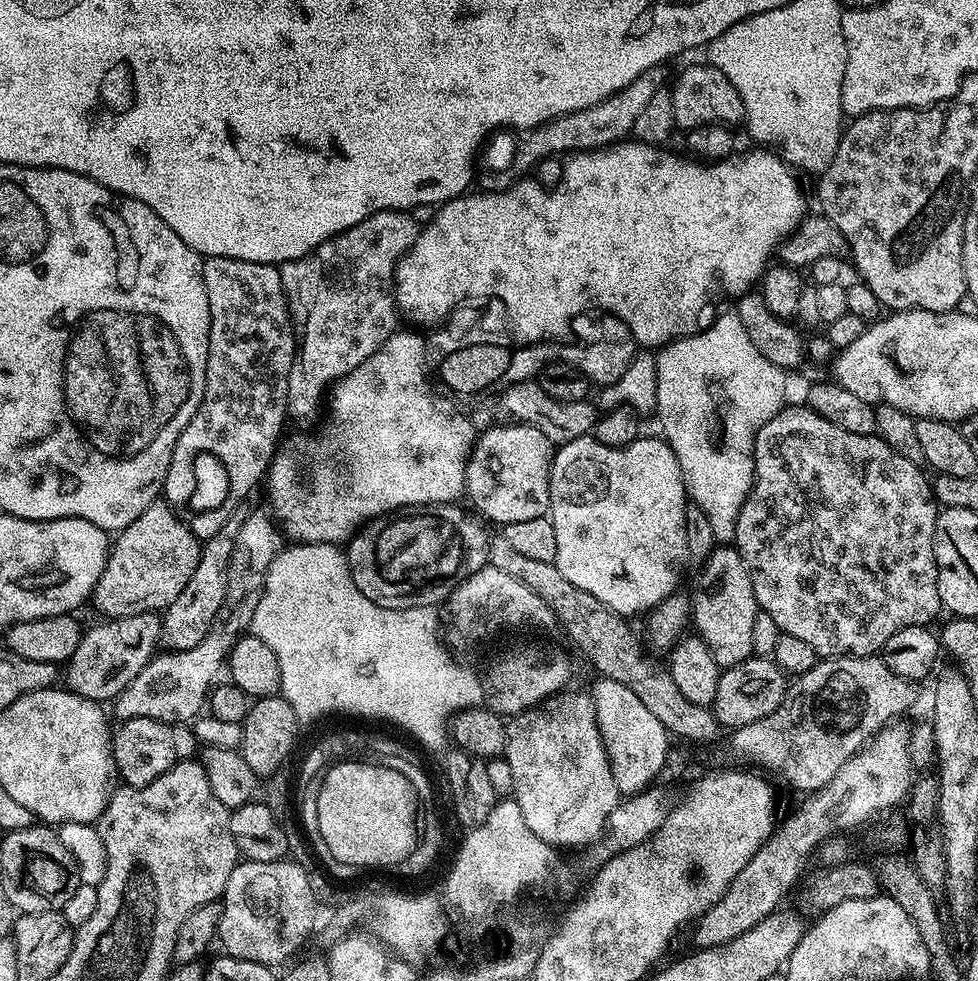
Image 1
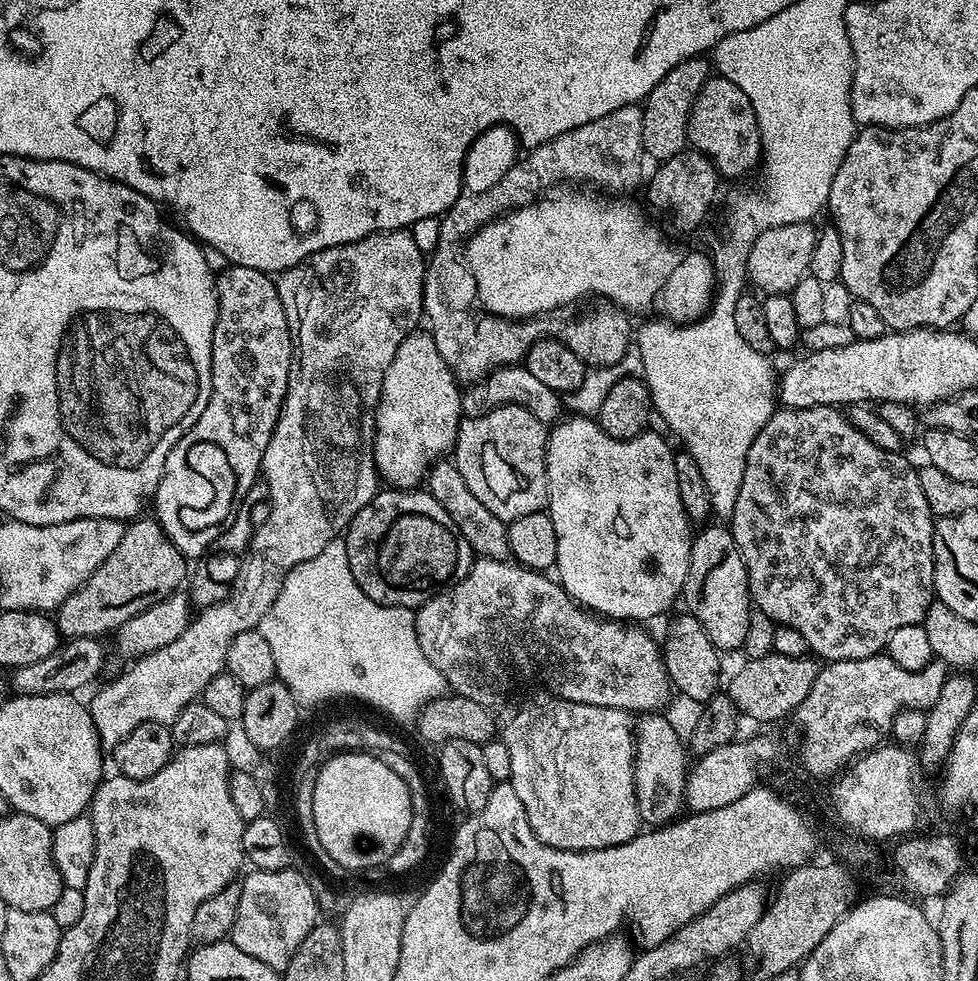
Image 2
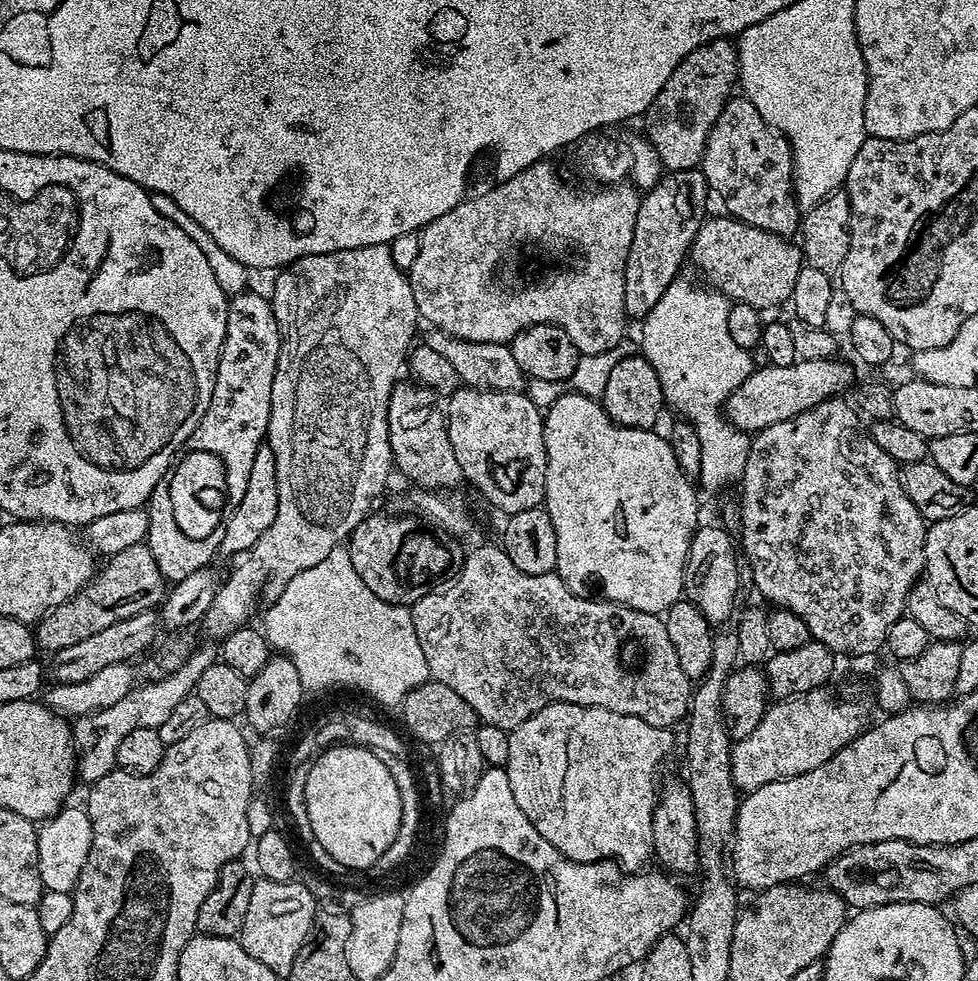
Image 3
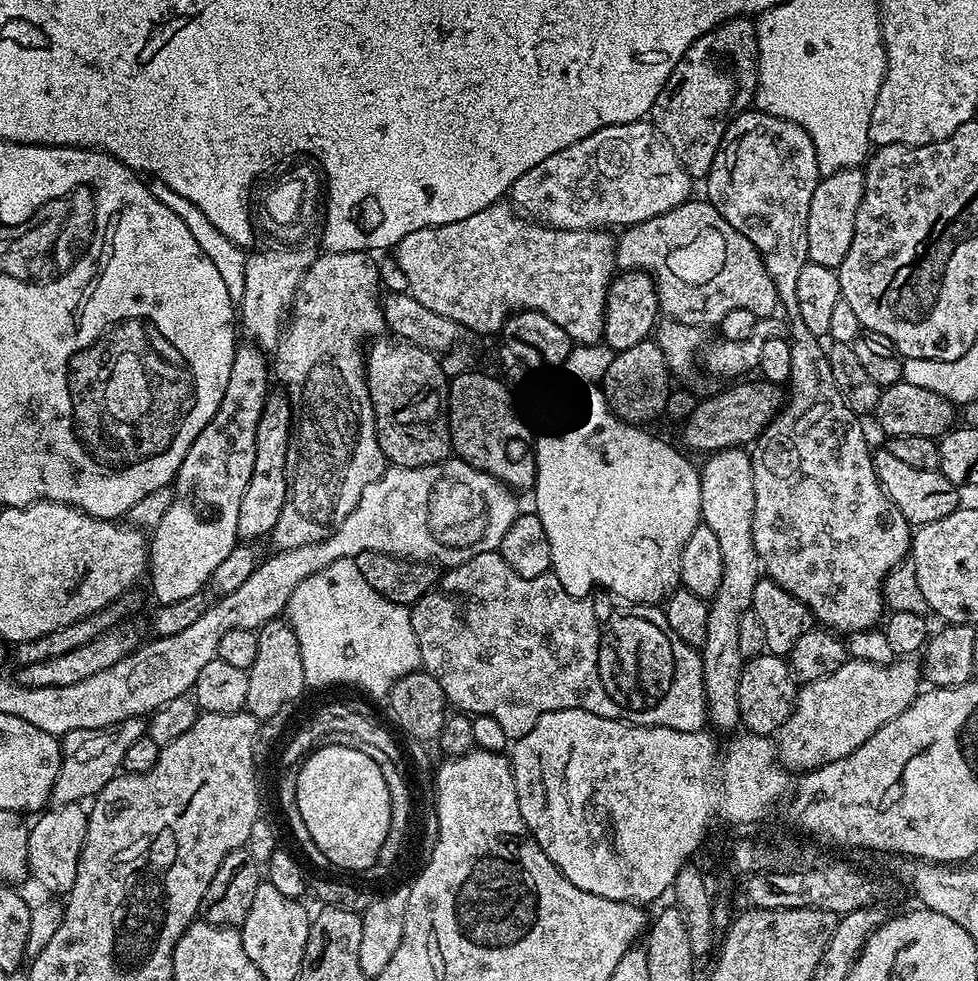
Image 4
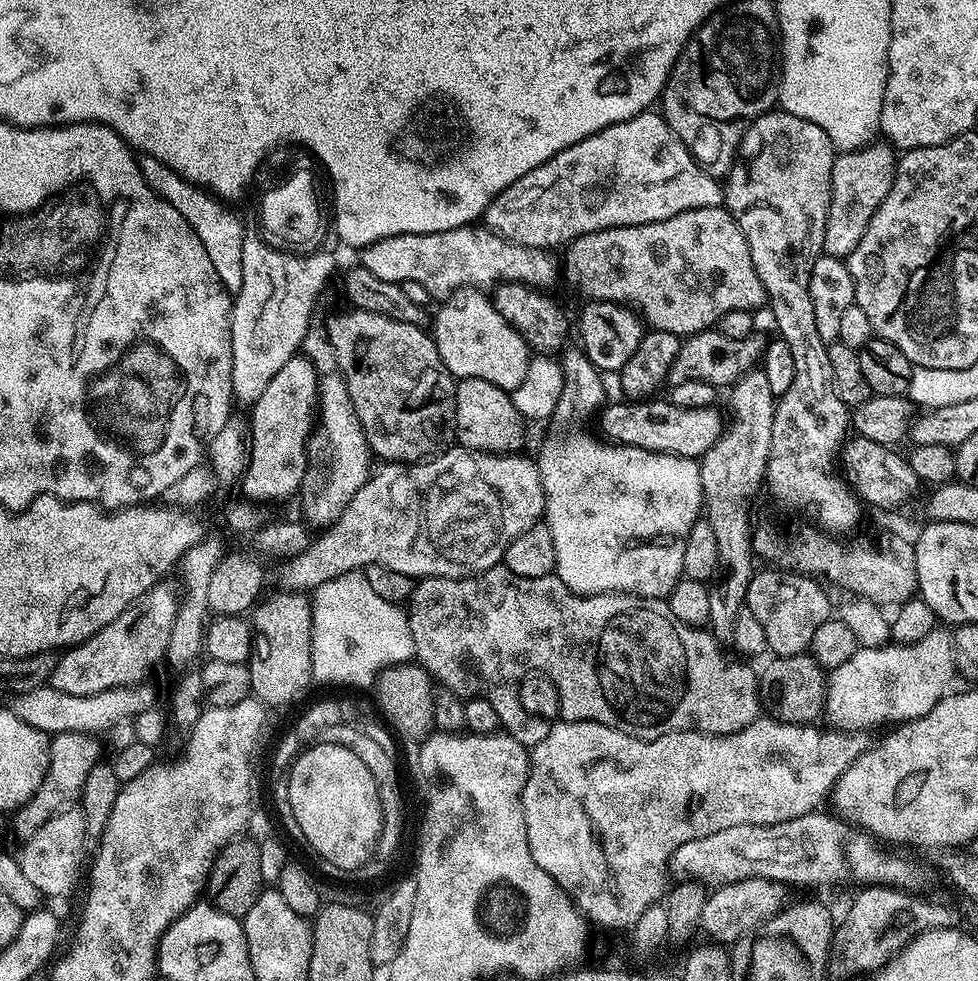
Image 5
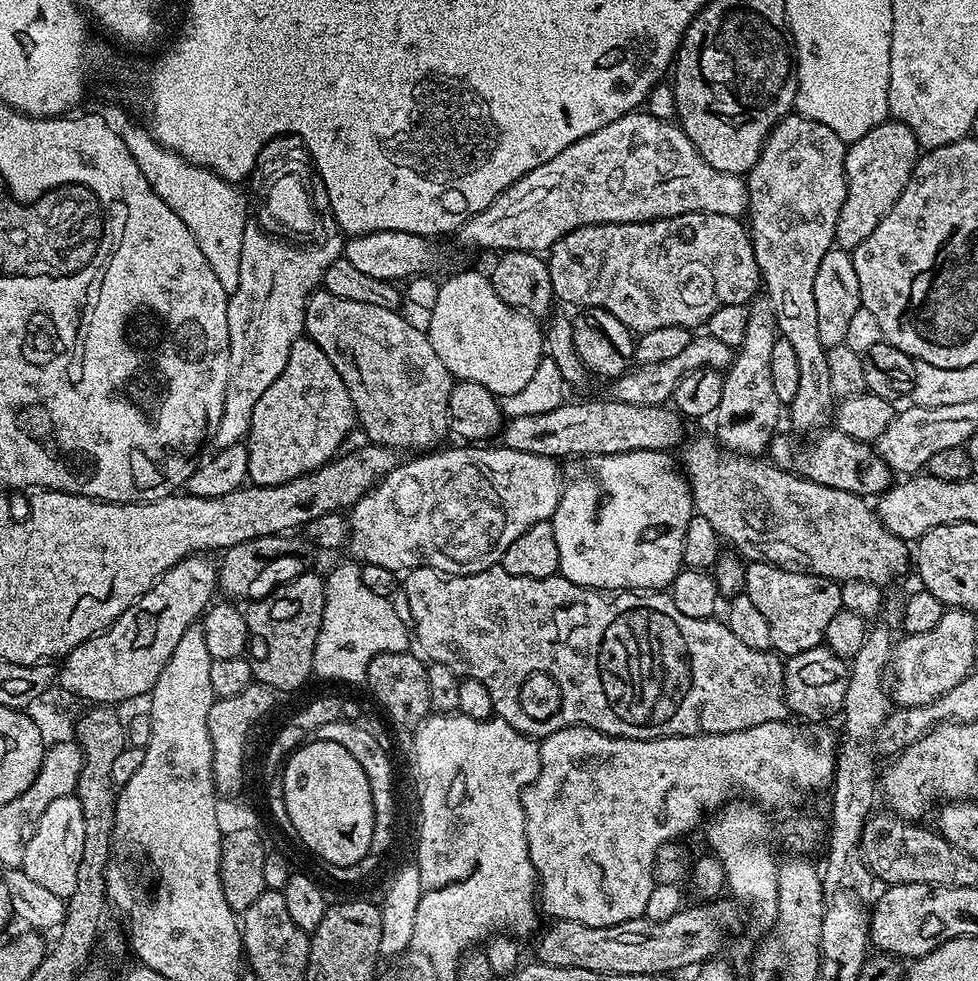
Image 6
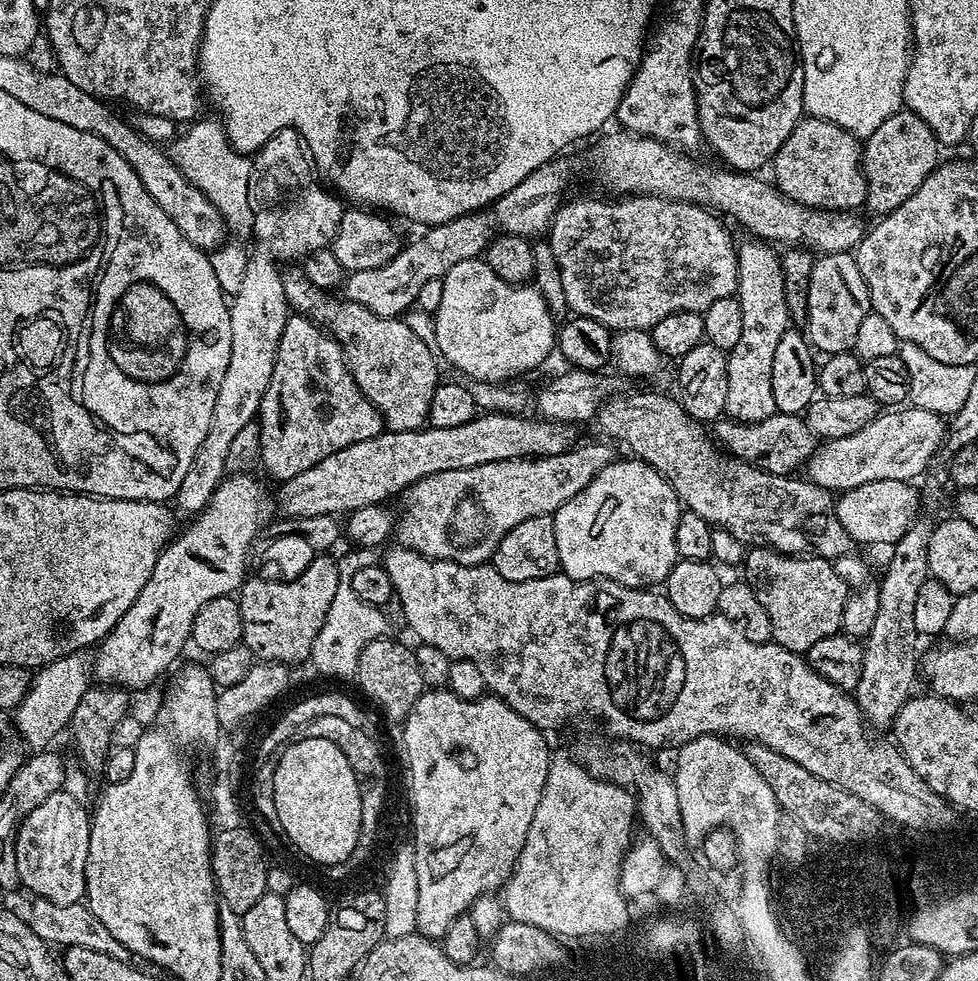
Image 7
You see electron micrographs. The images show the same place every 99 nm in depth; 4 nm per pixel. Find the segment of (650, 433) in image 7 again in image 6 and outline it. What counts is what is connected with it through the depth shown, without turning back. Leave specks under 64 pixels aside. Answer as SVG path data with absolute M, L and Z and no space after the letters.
M711 435L696 436L683 445L679 463L688 477L692 489L693 509L714 526L721 541L733 544L735 551L748 562L780 562L784 551L796 552L803 567L813 576L824 576L828 580L843 582L861 580L887 586L910 568L910 548L902 538L890 534L879 516L870 507L869 501L846 490L831 488L813 480L805 480L791 472L783 472L771 462L750 456L737 456L720 447Z

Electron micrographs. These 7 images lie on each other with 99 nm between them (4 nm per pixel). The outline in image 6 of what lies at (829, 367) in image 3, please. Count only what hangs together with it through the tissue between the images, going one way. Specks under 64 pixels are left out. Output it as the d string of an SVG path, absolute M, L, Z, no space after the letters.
M611 398L588 400L585 404L565 402L550 410L550 414L511 417L503 425L502 444L510 450L553 458L605 456L642 450L668 452L676 443L679 445L685 439L684 424L685 417L681 416L675 407L662 404L634 406L630 402L618 402Z

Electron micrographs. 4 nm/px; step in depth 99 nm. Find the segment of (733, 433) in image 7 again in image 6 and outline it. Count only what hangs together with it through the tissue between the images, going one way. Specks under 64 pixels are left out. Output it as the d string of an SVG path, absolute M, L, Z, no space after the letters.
M835 426L817 431L811 438L801 439L804 440L801 444L795 440L795 435L792 436L777 434L768 443L767 455L771 463L783 472L795 473L805 480L813 480L865 498L879 497L880 493L888 491L894 483L892 469L880 459L869 441L850 438L839 432Z

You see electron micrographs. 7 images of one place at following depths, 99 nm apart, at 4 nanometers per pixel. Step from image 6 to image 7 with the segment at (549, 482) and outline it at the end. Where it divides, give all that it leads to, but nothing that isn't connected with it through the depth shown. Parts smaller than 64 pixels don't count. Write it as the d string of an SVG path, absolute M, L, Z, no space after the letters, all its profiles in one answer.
M600 442L604 444L584 444L573 446L568 451L558 454L557 456L542 456L539 458L525 458L523 460L503 460L502 462L486 462L486 466L470 466L466 470L446 470L442 474L430 474L426 478L422 478L417 484L413 484L411 488L404 489L402 493L402 501L404 500L404 517L399 517L398 523L394 528L394 536L403 547L412 548L415 552L420 552L424 556L429 556L431 560L445 560L446 562L454 562L462 566L474 566L475 564L486 564L491 561L492 555L496 552L498 542L502 542L502 538L506 534L510 534L510 530L514 530L514 526L518 526L518 522L526 522L530 518L538 518L554 514L566 502L570 502L570 498L574 498L574 494L578 494L586 486L590 486L590 482L606 467L612 463L614 453L612 453L613 445L608 442Z

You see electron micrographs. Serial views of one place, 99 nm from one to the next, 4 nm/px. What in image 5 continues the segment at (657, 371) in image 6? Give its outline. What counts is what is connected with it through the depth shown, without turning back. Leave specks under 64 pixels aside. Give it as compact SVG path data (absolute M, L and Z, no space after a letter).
M719 330L696 332L681 343L672 368L668 372L667 383L674 385L682 382L706 382L718 390L727 389L757 367L758 361L764 355L765 343L765 337L762 338L759 334L739 340L726 338L726 334Z

